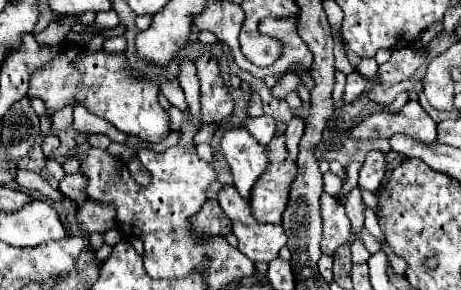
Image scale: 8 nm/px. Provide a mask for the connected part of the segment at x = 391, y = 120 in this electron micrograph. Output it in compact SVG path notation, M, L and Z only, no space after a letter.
M410 101L396 113L380 109L366 117L358 127L350 129L350 137L354 139L390 137L394 133L406 133L428 145L436 143L436 123L418 101Z

